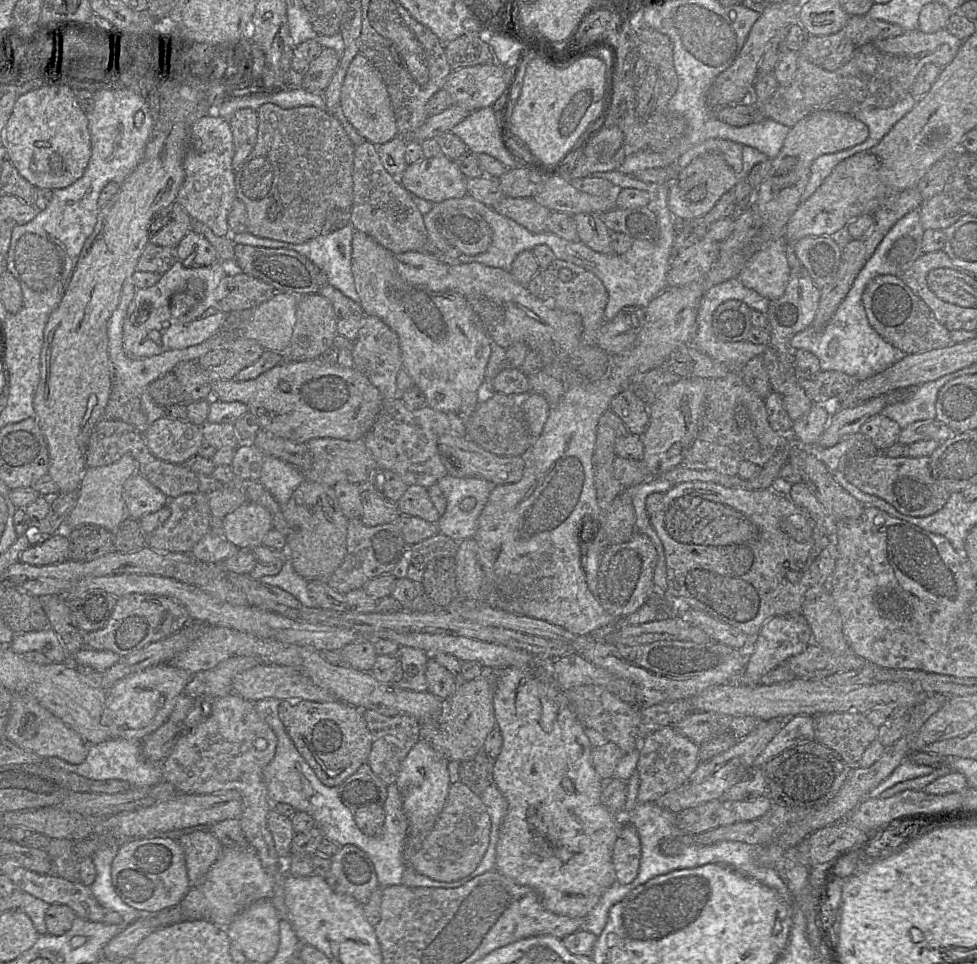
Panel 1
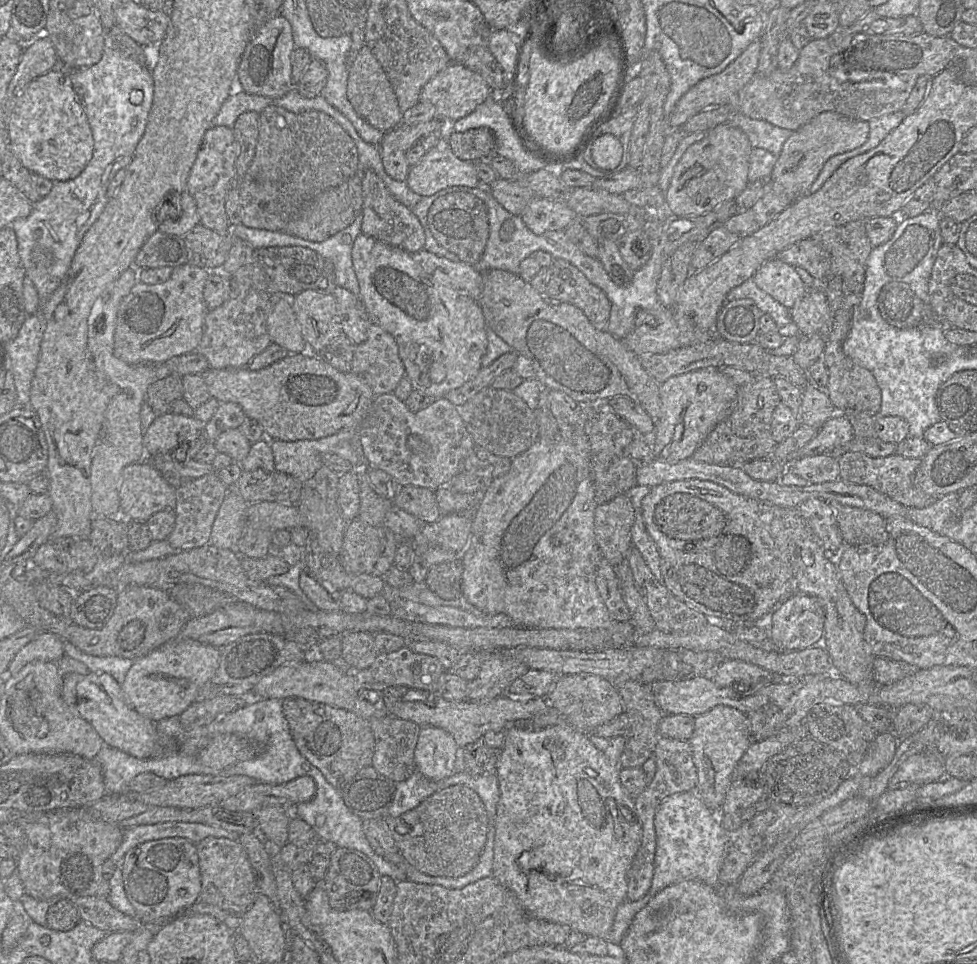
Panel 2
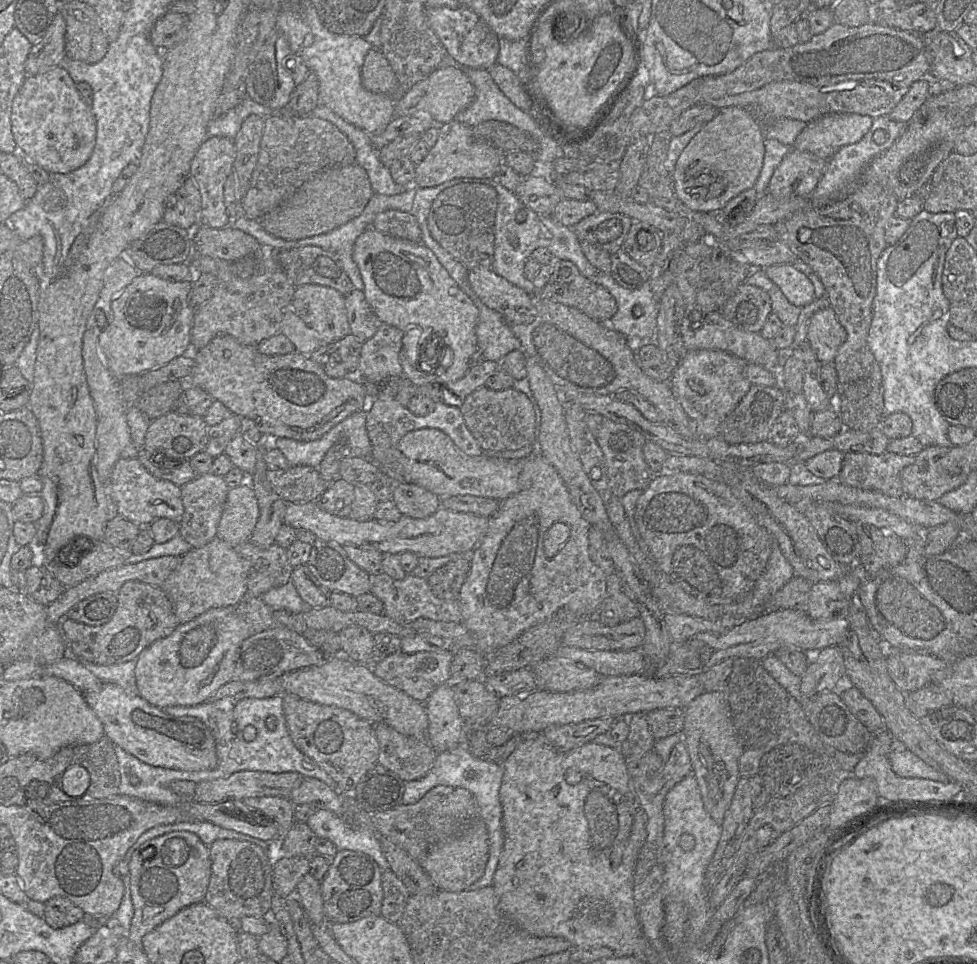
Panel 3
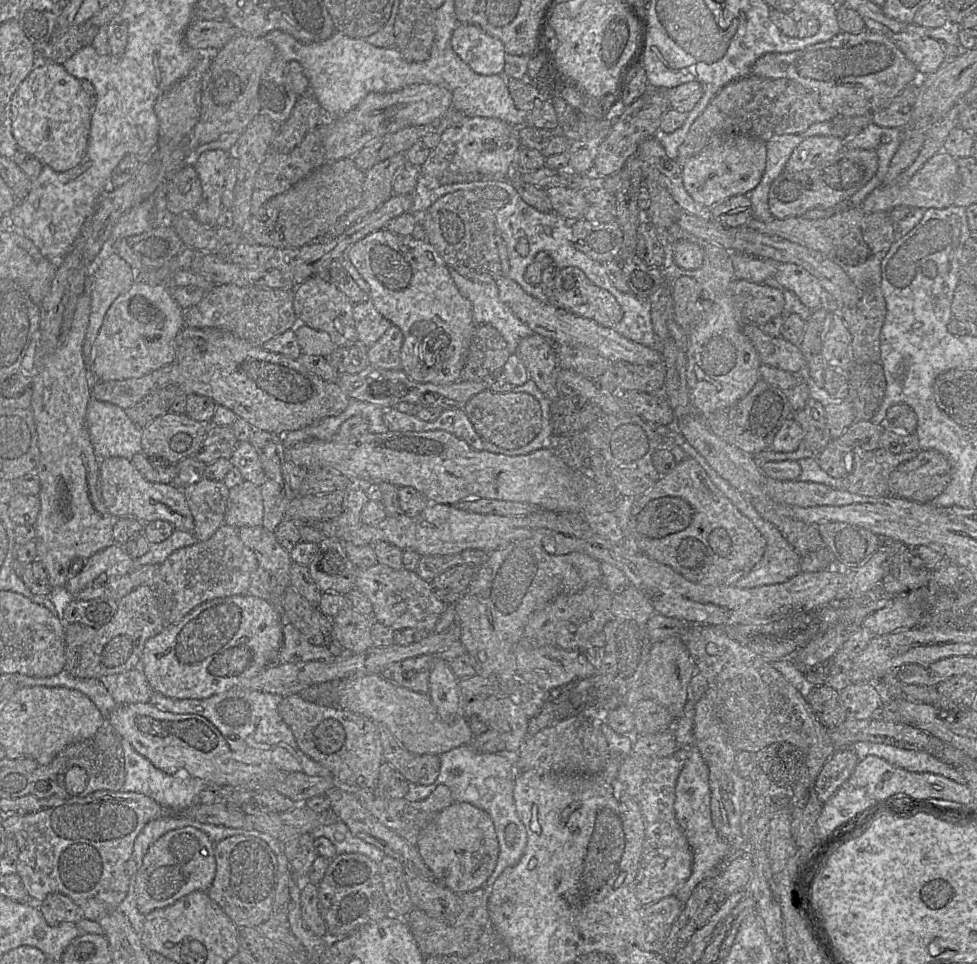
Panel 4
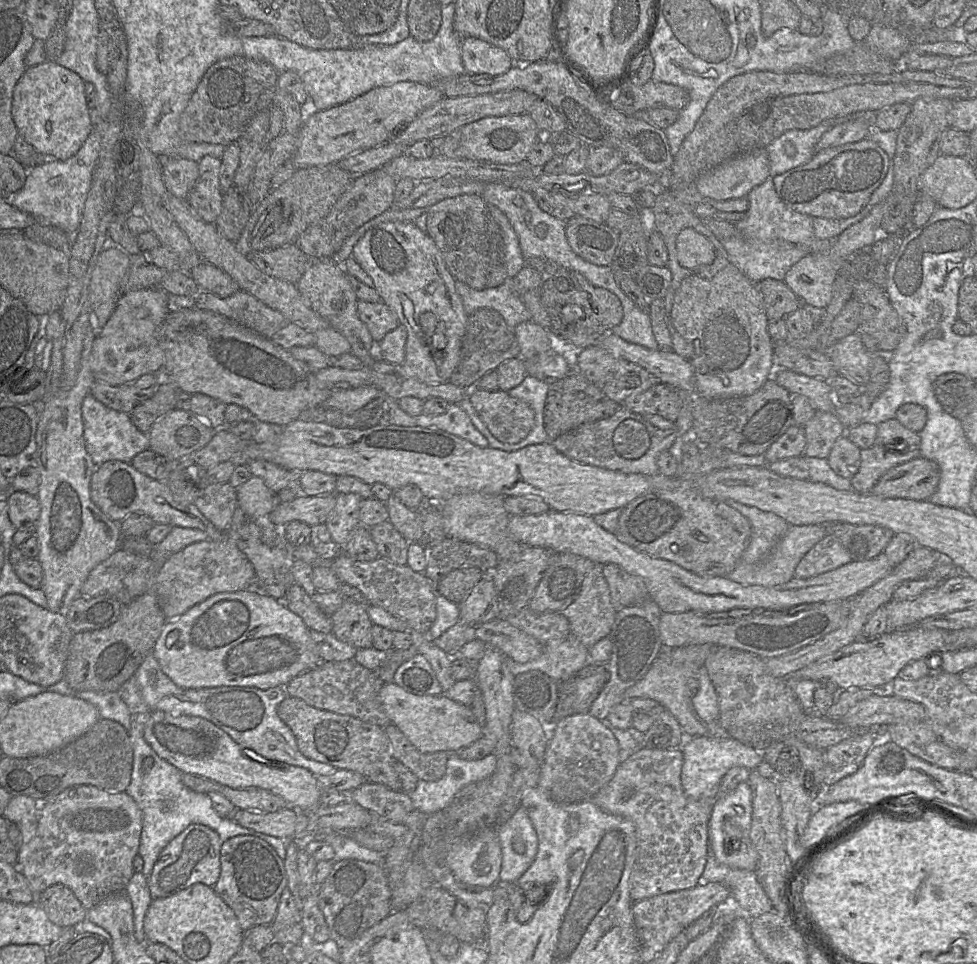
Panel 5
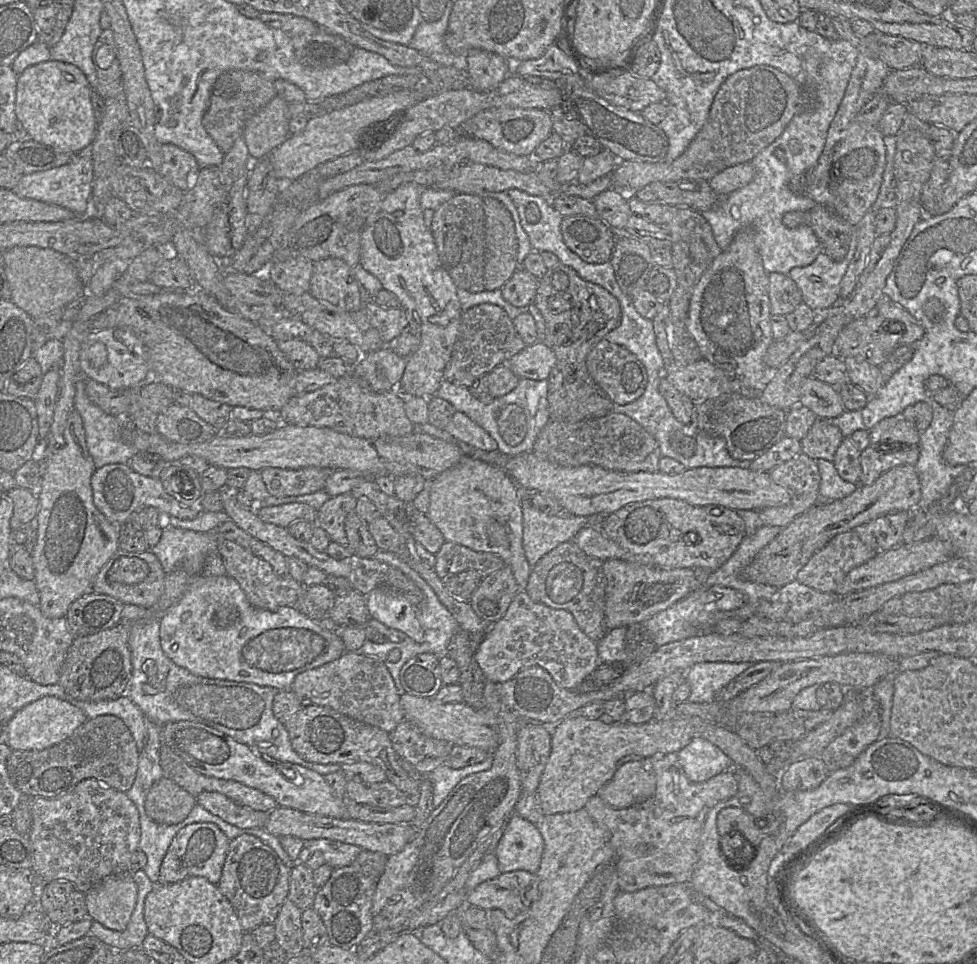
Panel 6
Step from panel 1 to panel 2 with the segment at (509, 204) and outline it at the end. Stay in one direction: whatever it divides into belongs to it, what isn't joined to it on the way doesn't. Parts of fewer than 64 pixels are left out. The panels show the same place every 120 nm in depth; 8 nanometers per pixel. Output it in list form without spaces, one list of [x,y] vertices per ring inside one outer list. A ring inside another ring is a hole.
[[[534,197],[520,214],[527,227],[536,235],[564,230],[578,215],[565,203]]]

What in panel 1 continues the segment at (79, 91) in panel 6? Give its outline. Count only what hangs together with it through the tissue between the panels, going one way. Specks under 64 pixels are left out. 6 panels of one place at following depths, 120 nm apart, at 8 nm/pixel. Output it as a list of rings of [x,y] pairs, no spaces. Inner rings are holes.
[[[45,85],[18,97],[3,132],[6,158],[36,188],[63,189],[85,172],[91,157],[88,119],[68,85]]]

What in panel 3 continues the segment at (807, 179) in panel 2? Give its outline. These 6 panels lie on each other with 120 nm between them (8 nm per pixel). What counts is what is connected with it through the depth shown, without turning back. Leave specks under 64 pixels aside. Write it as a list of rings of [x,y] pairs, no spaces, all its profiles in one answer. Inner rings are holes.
[[[829,113],[807,123],[792,148],[829,160],[842,146],[858,142],[870,129],[872,117],[855,113]]]

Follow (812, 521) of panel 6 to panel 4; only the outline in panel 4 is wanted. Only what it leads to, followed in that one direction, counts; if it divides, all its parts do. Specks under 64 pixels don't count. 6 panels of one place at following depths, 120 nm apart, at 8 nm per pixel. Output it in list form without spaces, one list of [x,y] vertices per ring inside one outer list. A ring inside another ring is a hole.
[[[921,450],[917,456],[900,464],[890,474],[889,494],[918,504],[931,503],[947,487],[951,480],[952,467],[949,460],[936,450]]]

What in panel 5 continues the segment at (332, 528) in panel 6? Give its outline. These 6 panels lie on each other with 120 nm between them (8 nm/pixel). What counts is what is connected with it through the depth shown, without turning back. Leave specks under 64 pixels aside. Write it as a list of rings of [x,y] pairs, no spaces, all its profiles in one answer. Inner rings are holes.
[[[354,493],[336,494],[336,504],[327,517],[325,524],[329,529],[332,541],[344,547],[351,532],[360,525],[359,508],[363,500]]]

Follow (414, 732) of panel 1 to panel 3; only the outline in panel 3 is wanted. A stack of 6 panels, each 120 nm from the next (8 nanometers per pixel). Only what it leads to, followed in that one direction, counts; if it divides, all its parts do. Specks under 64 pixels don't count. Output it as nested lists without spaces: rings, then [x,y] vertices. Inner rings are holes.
[[[386,723],[374,724],[379,742],[377,763],[397,774],[404,781],[427,775],[437,752],[426,739],[401,734]]]

